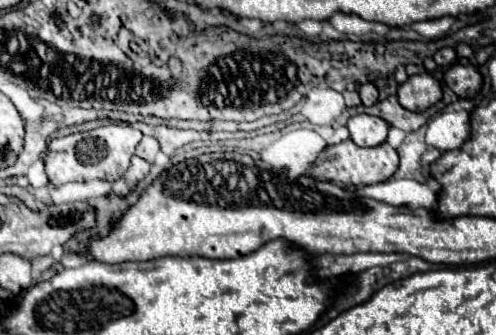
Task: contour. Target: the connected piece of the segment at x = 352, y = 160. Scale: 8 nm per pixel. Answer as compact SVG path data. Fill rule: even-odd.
M347 139L339 144L326 146L318 155L308 175L316 181L336 180L342 186L352 188L352 186L386 182L388 178L392 178L396 170L398 170L398 154L388 142L380 144L378 148L360 148L351 139Z

